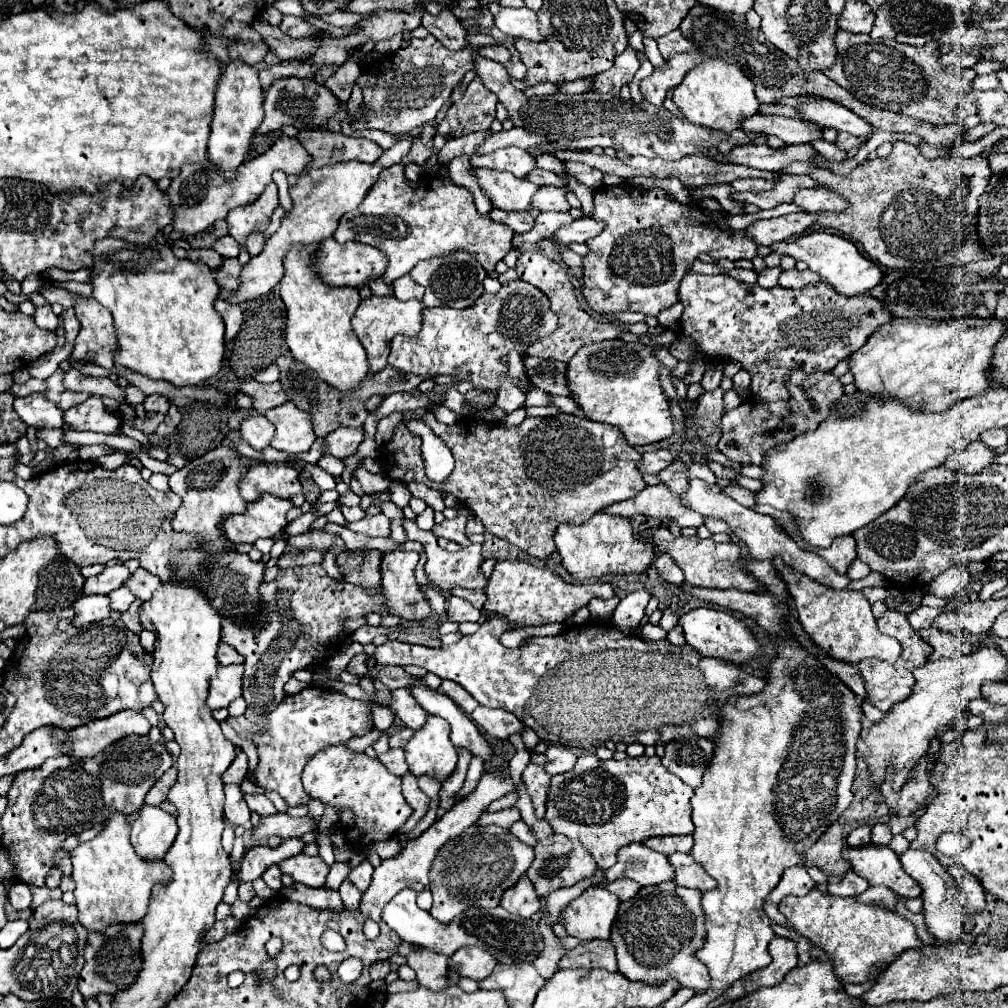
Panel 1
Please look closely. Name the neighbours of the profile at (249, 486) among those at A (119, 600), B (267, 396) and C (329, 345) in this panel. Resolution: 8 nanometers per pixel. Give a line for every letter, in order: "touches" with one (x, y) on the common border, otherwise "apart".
A: apart
B: apart
C: apart

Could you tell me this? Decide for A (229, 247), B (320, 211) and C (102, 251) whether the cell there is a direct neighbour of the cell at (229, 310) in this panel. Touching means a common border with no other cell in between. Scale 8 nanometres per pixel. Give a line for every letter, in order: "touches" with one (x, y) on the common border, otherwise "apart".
A: apart
B: touches (231, 303)
C: touches (221, 318)

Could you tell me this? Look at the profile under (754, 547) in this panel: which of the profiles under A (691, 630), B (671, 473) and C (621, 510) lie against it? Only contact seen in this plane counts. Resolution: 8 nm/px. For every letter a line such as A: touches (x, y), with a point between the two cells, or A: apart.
A: apart
B: touches (686, 488)
C: touches (690, 508)

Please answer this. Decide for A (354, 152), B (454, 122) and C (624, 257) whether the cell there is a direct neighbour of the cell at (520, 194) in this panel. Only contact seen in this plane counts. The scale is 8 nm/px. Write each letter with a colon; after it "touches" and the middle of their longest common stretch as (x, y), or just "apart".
A: apart
B: apart
C: apart

